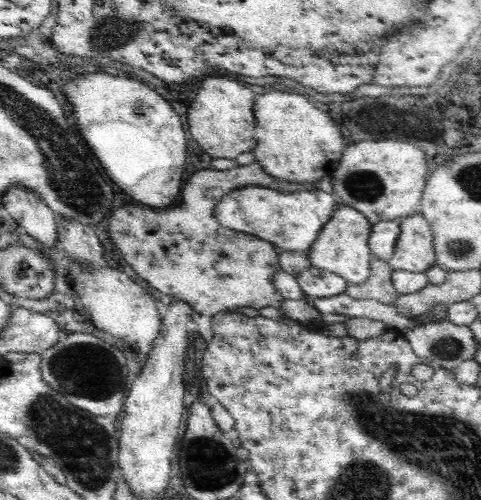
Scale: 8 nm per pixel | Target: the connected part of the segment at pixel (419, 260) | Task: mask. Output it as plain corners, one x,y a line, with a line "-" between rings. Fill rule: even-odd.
417,211
400,220
400,229
393,256
388,261
390,267
422,273
436,265
433,233
428,221

